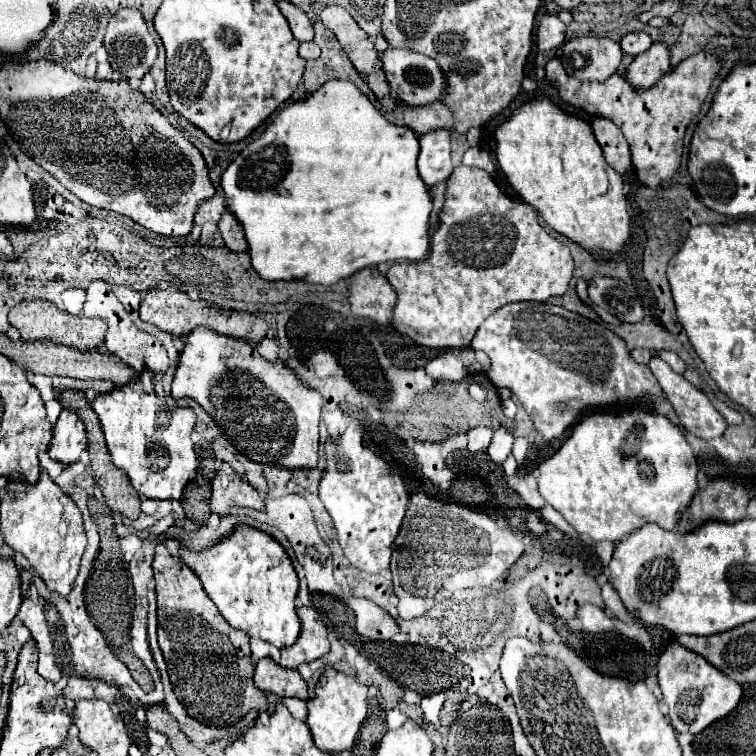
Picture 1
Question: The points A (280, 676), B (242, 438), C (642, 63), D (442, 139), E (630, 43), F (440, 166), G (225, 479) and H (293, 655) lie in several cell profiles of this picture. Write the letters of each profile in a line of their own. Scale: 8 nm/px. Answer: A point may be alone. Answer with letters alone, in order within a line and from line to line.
A
B
C
D F
E
G
H

